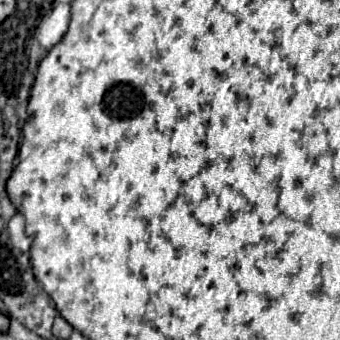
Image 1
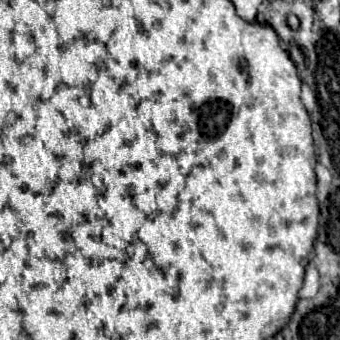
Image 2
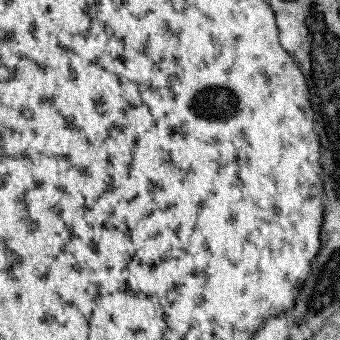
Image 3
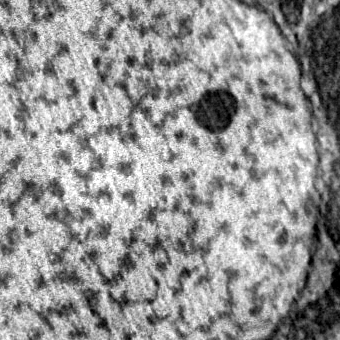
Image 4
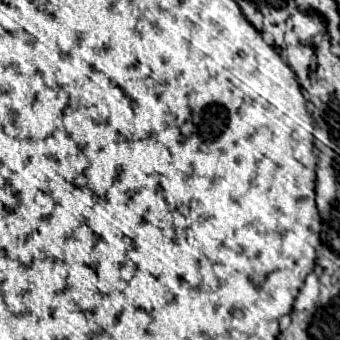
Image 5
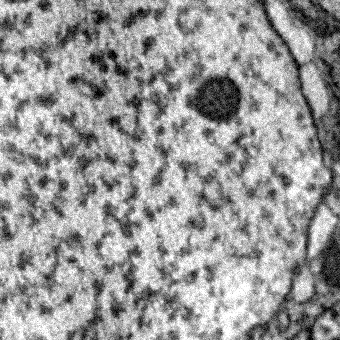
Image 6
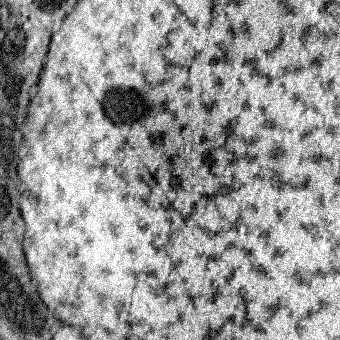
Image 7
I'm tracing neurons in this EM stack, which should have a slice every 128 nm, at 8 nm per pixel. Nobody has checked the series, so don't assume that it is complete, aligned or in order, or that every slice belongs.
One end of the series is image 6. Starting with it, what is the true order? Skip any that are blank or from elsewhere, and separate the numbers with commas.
6, 1, 3, 7, 4, 2, 5

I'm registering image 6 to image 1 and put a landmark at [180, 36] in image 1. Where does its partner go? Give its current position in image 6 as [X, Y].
[159, 36]

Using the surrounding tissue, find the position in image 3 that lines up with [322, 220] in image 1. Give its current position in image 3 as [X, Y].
[17, 220]

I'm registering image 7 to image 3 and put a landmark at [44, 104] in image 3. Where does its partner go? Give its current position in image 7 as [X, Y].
[295, 104]

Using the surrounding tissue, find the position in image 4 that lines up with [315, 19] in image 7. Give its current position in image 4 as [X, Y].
[24, 19]

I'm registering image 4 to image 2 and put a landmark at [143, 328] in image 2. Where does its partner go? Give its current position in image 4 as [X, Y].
[143, 328]

